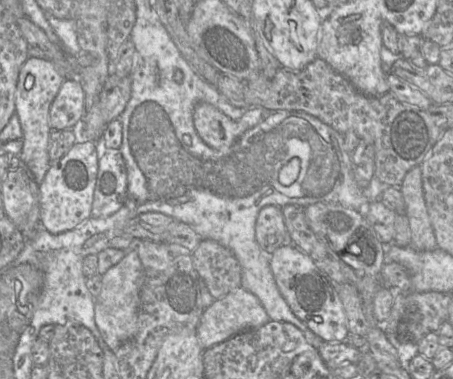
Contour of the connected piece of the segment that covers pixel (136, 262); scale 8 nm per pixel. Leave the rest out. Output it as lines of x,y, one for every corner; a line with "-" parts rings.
131,251
101,277
100,294
95,298
94,319
100,334
110,350
116,351
137,331
142,264
137,251

